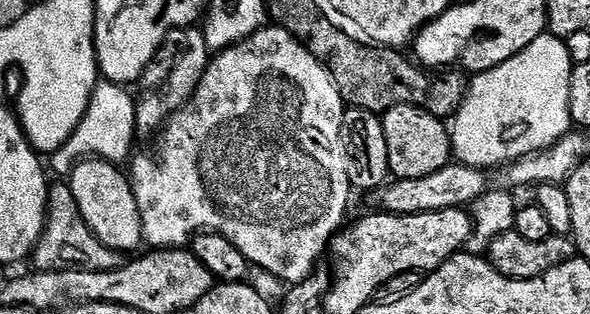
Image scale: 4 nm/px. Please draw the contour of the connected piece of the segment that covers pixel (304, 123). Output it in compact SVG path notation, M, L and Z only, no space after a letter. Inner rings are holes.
M265 27L239 45L219 50L209 60L192 98L168 120L159 134L160 166L156 166L155 159L144 153L137 152L131 158L130 180L134 195L138 199L138 211L142 215L145 242L157 249L178 249L187 246L197 235L211 231L229 240L245 256L249 266L256 268L257 265L258 268L265 269L270 276L277 277L280 281L288 281L289 286L311 277L317 268L316 260L323 255L328 240L341 232L340 224L348 213L348 196L353 196L354 193L346 167L346 147L342 147L342 119L345 108L342 95L330 71L326 71L323 63L293 33L287 33L285 29Z

